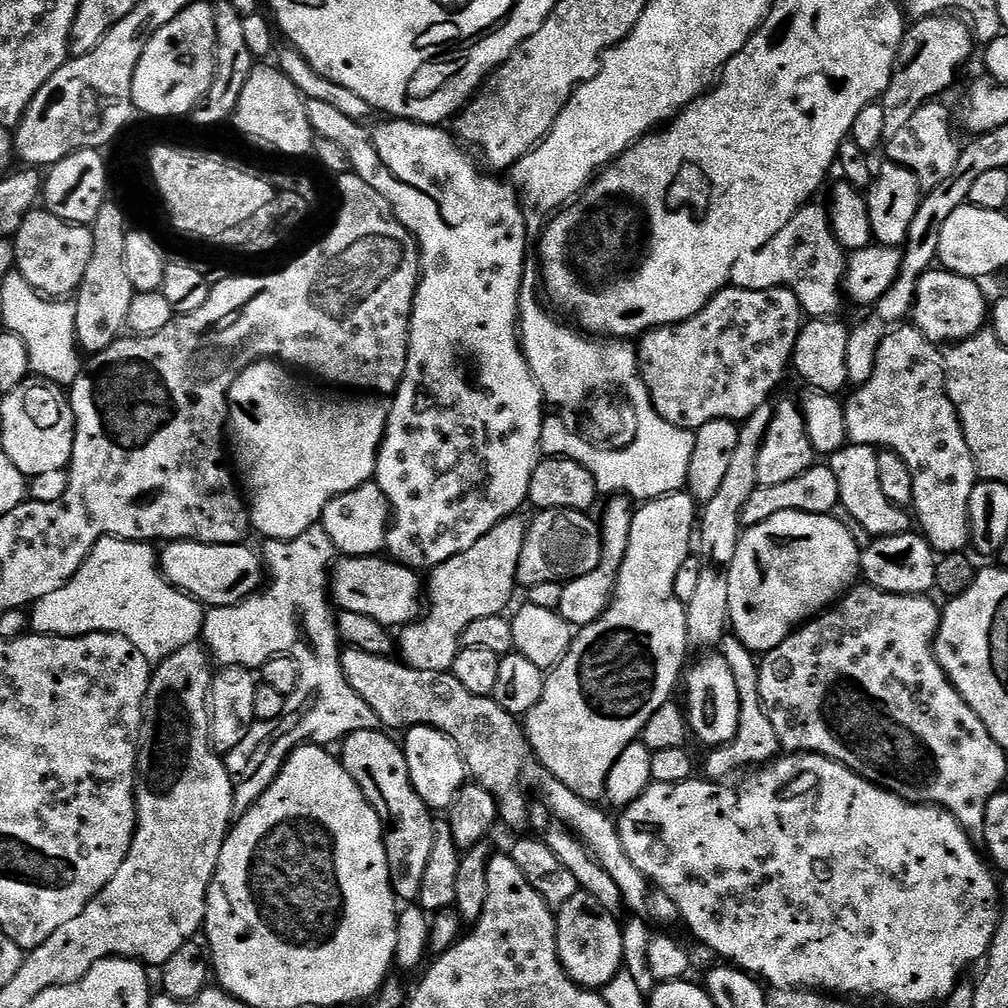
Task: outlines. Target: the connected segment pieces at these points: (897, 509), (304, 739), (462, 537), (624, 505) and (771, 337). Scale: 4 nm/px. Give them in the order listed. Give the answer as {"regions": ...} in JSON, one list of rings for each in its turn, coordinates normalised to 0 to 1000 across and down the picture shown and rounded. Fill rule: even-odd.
{"regions":[[[[840,439],[825,449],[823,462],[827,466],[827,474],[831,474],[832,503],[838,504],[859,527],[862,533],[886,532],[906,527],[907,516],[901,512],[894,501],[879,494],[875,486],[875,478],[871,478],[871,448],[864,440]]],[[[314,522],[304,526],[300,530],[296,530],[296,534],[288,534],[287,536],[268,536],[261,537],[262,544],[260,543],[260,555],[264,561],[264,578],[259,582],[257,587],[252,588],[251,591],[245,591],[238,599],[229,599],[228,601],[220,601],[219,603],[206,603],[202,609],[202,626],[200,628],[200,638],[206,644],[209,654],[215,660],[225,661],[227,659],[235,659],[238,663],[248,663],[257,665],[261,663],[262,658],[268,653],[273,651],[291,651],[296,657],[298,662],[298,676],[292,685],[292,688],[288,688],[282,695],[283,709],[279,710],[277,714],[273,715],[271,726],[266,726],[262,730],[262,742],[258,742],[246,755],[242,758],[242,763],[239,764],[238,770],[236,766],[236,773],[232,778],[232,800],[230,801],[231,807],[235,811],[242,810],[250,802],[250,797],[262,787],[263,784],[274,774],[276,769],[282,762],[282,757],[286,754],[287,750],[294,745],[295,742],[303,738],[313,738],[314,740],[330,740],[329,738],[336,739],[342,730],[358,726],[359,724],[374,724],[378,721],[375,708],[371,704],[367,704],[367,700],[363,700],[363,696],[355,688],[355,685],[351,685],[351,681],[347,681],[347,677],[343,673],[343,669],[339,665],[339,657],[337,656],[337,648],[339,646],[339,636],[335,626],[334,616],[331,614],[331,603],[327,598],[327,564],[334,555],[335,549],[331,538],[327,538],[327,530],[323,530],[323,526],[319,522]]],[[[392,117],[386,118],[384,120],[385,131],[381,129],[374,130],[372,135],[375,136],[375,149],[379,151],[379,155],[383,157],[383,161],[405,181],[409,181],[411,185],[417,185],[419,188],[425,188],[429,200],[425,200],[423,204],[417,202],[413,204],[411,208],[395,208],[393,215],[395,220],[399,220],[399,224],[403,224],[403,228],[407,230],[410,236],[413,237],[414,242],[417,243],[417,265],[419,267],[417,271],[417,283],[413,285],[413,295],[411,296],[411,304],[409,305],[409,318],[407,319],[407,339],[405,340],[405,358],[403,359],[403,371],[399,375],[396,385],[393,386],[391,392],[387,397],[387,404],[385,406],[385,422],[381,428],[381,438],[377,439],[377,449],[373,455],[373,470],[371,473],[371,479],[376,482],[377,485],[381,488],[381,492],[385,496],[385,502],[389,505],[389,515],[387,517],[387,523],[383,529],[383,548],[388,555],[392,556],[394,560],[402,560],[405,563],[411,563],[414,565],[428,565],[435,563],[438,558],[442,558],[446,554],[450,554],[450,550],[458,550],[458,546],[466,546],[466,542],[470,542],[470,538],[474,538],[474,534],[478,534],[478,530],[482,530],[491,522],[494,518],[501,516],[503,512],[511,512],[517,507],[516,503],[521,503],[524,487],[526,486],[526,474],[530,470],[530,466],[536,460],[538,455],[537,440],[539,438],[539,419],[541,412],[541,395],[540,390],[537,389],[537,381],[532,377],[530,370],[528,370],[526,362],[524,362],[523,355],[520,353],[520,349],[517,345],[516,340],[516,330],[514,328],[514,314],[515,310],[515,292],[516,292],[516,283],[519,280],[520,267],[522,265],[522,258],[520,258],[520,253],[524,250],[524,237],[526,237],[526,231],[523,226],[523,222],[520,219],[519,208],[517,206],[516,195],[514,193],[513,188],[509,186],[507,182],[503,183],[500,179],[495,179],[495,174],[485,173],[483,170],[476,171],[477,164],[471,163],[468,160],[468,155],[463,146],[447,130],[439,131],[441,128],[439,126],[434,125],[432,123],[413,123],[410,119],[395,119]],[[459,353],[469,353],[468,361],[472,364],[472,374],[467,377],[464,374],[464,365],[460,361],[456,361],[456,356]]],[[[611,490],[599,504],[599,513],[594,513],[595,537],[597,538],[597,550],[593,562],[585,565],[585,569],[577,569],[577,573],[569,573],[560,579],[558,585],[558,597],[555,601],[557,613],[563,619],[572,624],[581,622],[589,617],[603,603],[607,595],[607,587],[611,584],[611,574],[615,568],[617,558],[621,554],[621,546],[625,542],[625,522],[627,521],[627,510],[629,497],[627,493]]],[[[723,284],[716,287],[692,312],[675,321],[663,321],[639,330],[633,337],[636,375],[647,396],[649,407],[661,419],[689,427],[709,417],[737,419],[752,403],[763,400],[778,368],[786,361],[786,349],[796,324],[796,307],[785,286],[740,288]]]]}

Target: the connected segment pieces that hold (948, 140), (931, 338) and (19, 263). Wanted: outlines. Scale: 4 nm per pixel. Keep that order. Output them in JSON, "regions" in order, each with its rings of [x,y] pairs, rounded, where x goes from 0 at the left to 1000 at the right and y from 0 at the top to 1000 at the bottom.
{"regions":[[[[922,101],[917,103],[899,125],[888,128],[880,136],[880,158],[886,163],[903,169],[911,177],[911,185],[914,191],[920,192],[934,184],[946,170],[949,164],[954,140],[948,136],[948,127],[944,124],[944,111],[934,101]]],[[[936,264],[922,266],[910,280],[909,298],[903,313],[904,320],[923,340],[930,343],[943,343],[963,333],[969,333],[982,313],[982,298],[976,295],[972,284],[972,278],[946,272]]],[[[34,208],[26,212],[22,228],[14,235],[14,245],[15,269],[23,272],[30,284],[49,296],[67,296],[78,287],[85,264],[89,264],[93,236],[86,222],[70,222],[46,208]]]]}

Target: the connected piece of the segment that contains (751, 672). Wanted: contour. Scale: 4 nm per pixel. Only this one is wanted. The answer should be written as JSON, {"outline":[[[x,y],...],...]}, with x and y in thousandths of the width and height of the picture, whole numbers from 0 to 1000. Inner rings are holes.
{"outline":[[[729,629],[719,630],[712,640],[713,650],[720,653],[724,666],[728,669],[728,677],[732,681],[734,707],[732,708],[732,728],[724,732],[715,742],[705,743],[698,754],[697,769],[707,776],[718,776],[729,766],[737,767],[743,760],[765,758],[775,749],[772,728],[768,725],[768,716],[760,708],[754,691],[754,660],[748,648],[737,639]]]}

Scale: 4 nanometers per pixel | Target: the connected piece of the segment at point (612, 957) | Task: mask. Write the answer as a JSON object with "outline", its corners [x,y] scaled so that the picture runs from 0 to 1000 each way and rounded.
{"outline":[[[578,883],[571,885],[569,891],[565,891],[565,895],[562,895],[554,902],[552,909],[554,946],[558,958],[570,976],[576,976],[578,980],[597,982],[619,960],[617,917],[616,914],[613,915],[611,912],[610,908],[603,906],[588,889]]]}

